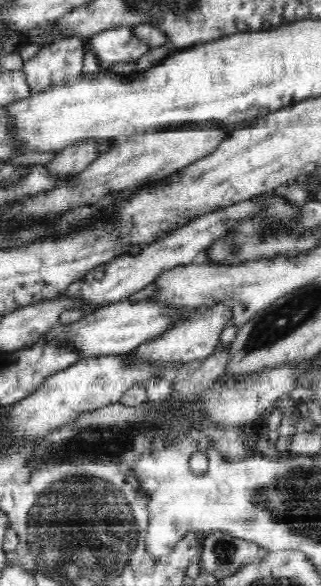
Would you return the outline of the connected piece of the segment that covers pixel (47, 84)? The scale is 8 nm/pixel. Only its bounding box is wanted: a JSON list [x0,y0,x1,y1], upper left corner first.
[22,37,86,92]

